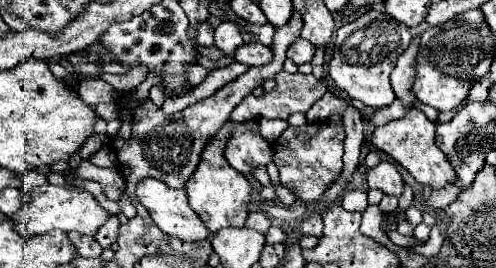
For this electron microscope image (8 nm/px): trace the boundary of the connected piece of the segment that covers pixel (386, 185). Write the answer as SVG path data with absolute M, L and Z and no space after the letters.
M383 160L375 168L367 172L367 184L369 188L379 188L389 196L401 196L403 190L403 178L397 172L395 164Z

